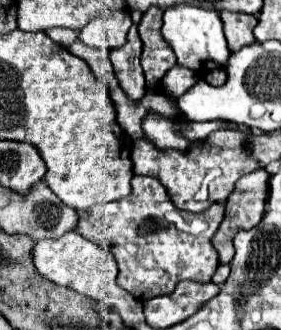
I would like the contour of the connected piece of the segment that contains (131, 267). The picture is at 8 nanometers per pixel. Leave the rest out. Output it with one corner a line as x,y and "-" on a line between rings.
133,176
131,186
133,190
129,198
89,208
87,216
79,218
73,230
115,256
119,264
117,284
141,302
173,292
177,282
181,280
209,282
213,270
217,270
219,264
217,252
211,246
211,238
225,214
223,204
215,202
205,212
193,214
193,218
203,220
207,226
199,234
185,234
165,220
165,214
177,208
169,202
169,196
165,194
165,188
161,186
161,182
157,182
157,178

